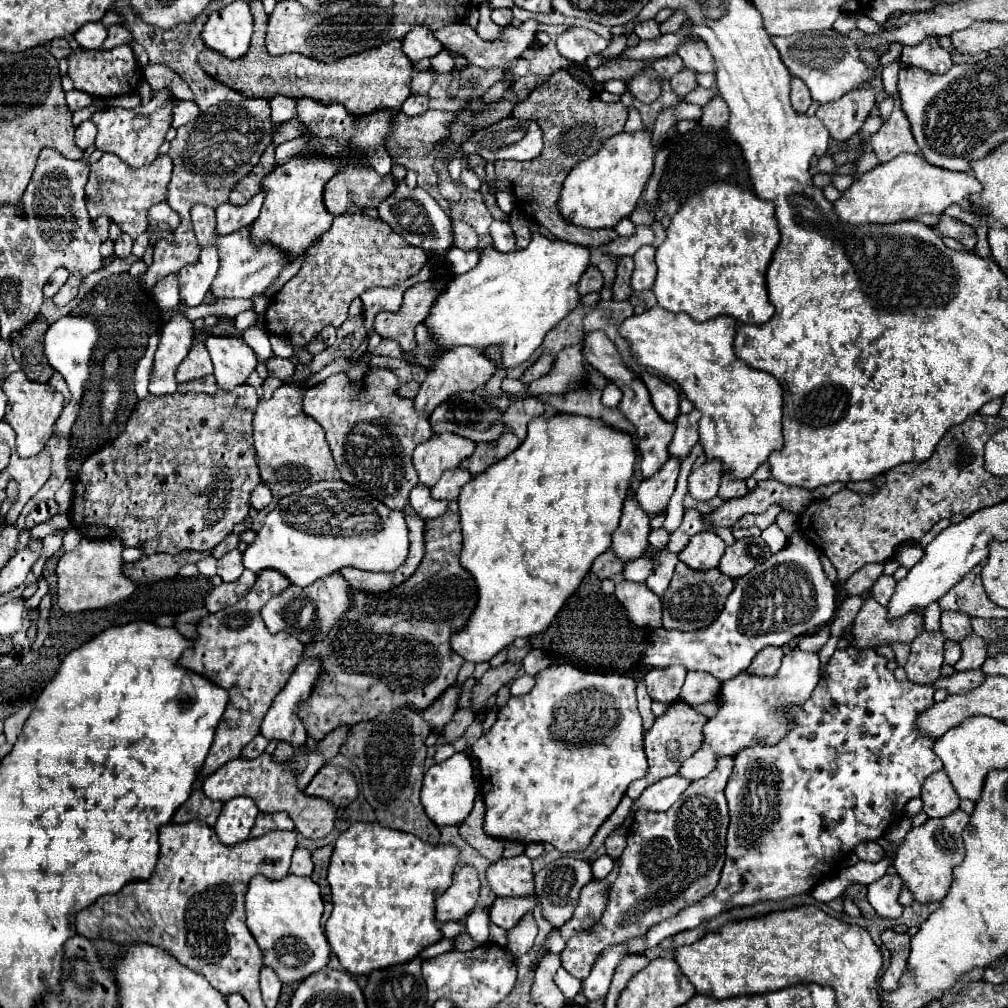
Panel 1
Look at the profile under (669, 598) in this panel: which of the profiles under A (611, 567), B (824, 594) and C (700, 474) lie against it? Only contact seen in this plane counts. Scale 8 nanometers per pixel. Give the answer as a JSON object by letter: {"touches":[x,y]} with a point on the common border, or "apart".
{"A":"apart","B":{"touches":[710,623]},"C":"apart"}

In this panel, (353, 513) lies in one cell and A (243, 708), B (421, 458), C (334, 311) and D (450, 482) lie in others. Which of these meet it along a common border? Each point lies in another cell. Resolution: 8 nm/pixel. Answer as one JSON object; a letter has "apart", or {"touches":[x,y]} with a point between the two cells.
{"A":{"touches":[277,571]},"B":"apart","C":"apart","D":"apart"}

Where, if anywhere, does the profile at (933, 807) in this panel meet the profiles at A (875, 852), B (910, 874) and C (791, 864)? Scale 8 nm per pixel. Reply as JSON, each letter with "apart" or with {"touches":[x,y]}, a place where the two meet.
{"A":"apart","B":{"touches":[946,815]},"C":{"touches":[927,777]}}

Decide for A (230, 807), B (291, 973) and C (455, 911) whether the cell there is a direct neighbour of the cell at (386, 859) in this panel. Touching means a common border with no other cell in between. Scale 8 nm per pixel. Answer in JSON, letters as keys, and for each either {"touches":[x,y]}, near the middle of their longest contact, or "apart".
{"A":"apart","B":{"touches":[327,940]},"C":{"touches":[437,896]}}

